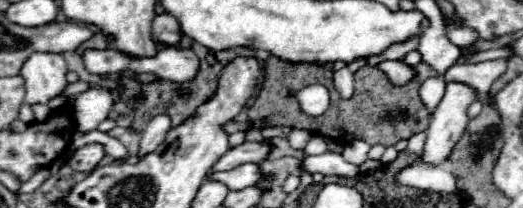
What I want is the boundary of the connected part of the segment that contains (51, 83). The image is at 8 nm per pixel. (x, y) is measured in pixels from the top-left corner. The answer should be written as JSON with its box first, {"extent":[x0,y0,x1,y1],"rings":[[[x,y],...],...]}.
{"extent":[21,52,67,104],"rings":[[[35,52],[23,64],[21,76],[25,78],[27,104],[49,104],[49,100],[67,88],[67,64],[63,54]]]}

